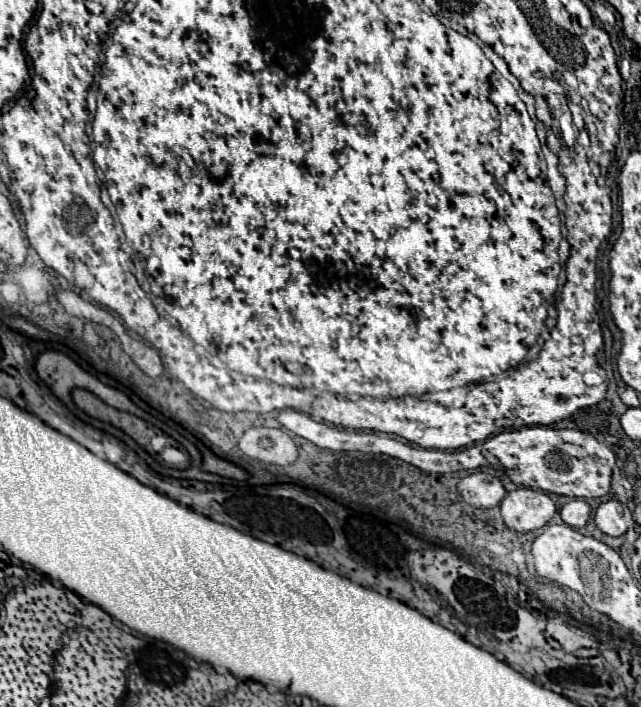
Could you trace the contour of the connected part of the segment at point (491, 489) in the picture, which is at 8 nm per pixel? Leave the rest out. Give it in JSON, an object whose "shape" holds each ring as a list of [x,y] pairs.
{"shape":[[[474,472],[466,478],[462,478],[458,484],[458,492],[462,494],[462,498],[468,504],[472,504],[476,508],[492,508],[492,506],[500,504],[500,500],[506,494],[500,478],[496,478],[488,472]]]}

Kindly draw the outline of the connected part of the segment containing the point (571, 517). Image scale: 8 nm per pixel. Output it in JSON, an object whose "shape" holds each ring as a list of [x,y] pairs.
{"shape":[[[570,500],[568,504],[562,506],[560,510],[560,516],[562,520],[568,524],[568,526],[574,526],[574,528],[582,528],[588,518],[590,518],[590,506],[584,502],[584,500]]]}

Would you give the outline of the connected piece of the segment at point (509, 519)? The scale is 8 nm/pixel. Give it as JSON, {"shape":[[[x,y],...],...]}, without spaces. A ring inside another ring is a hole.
{"shape":[[[518,488],[506,494],[500,504],[500,510],[504,524],[516,532],[542,528],[556,514],[554,500],[548,494],[532,488]]]}

